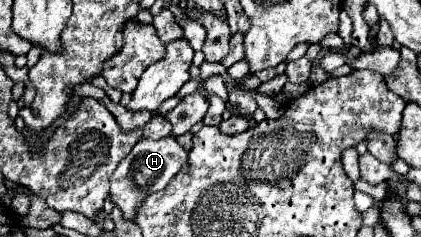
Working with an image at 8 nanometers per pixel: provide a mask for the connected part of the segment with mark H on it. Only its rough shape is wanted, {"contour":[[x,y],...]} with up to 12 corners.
{"contour":[[174,137],[142,139],[110,177],[126,221],[168,185],[188,153]]}

